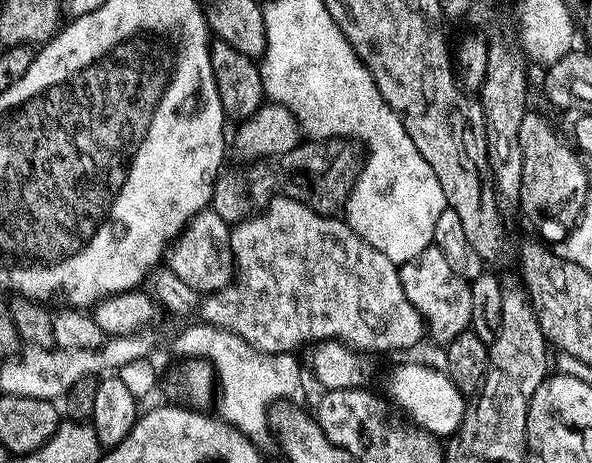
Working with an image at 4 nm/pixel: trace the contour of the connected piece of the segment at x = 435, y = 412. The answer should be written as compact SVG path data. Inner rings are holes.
M428 364L398 365L388 376L387 399L392 399L409 416L407 419L415 427L426 429L431 436L447 438L454 435L464 421L466 397L458 390L458 386L454 386L447 371L437 368L431 368Z

